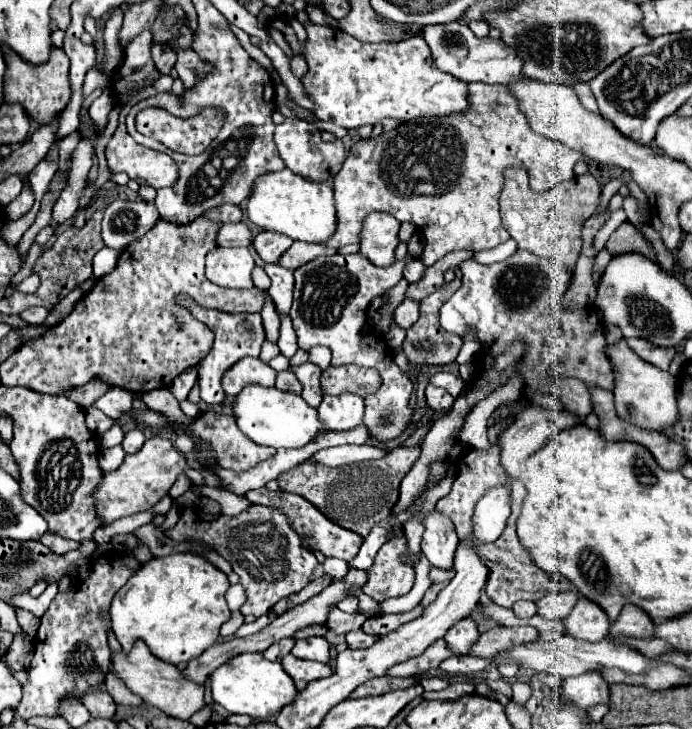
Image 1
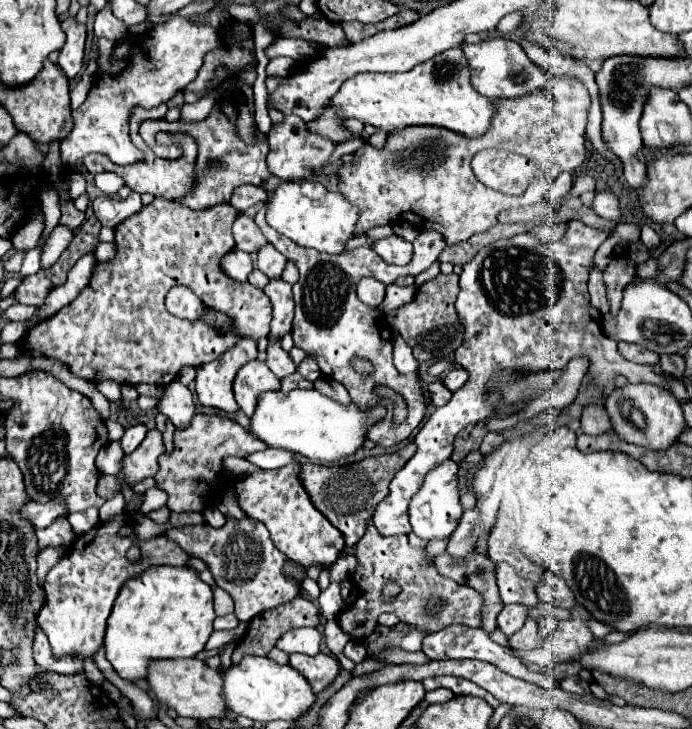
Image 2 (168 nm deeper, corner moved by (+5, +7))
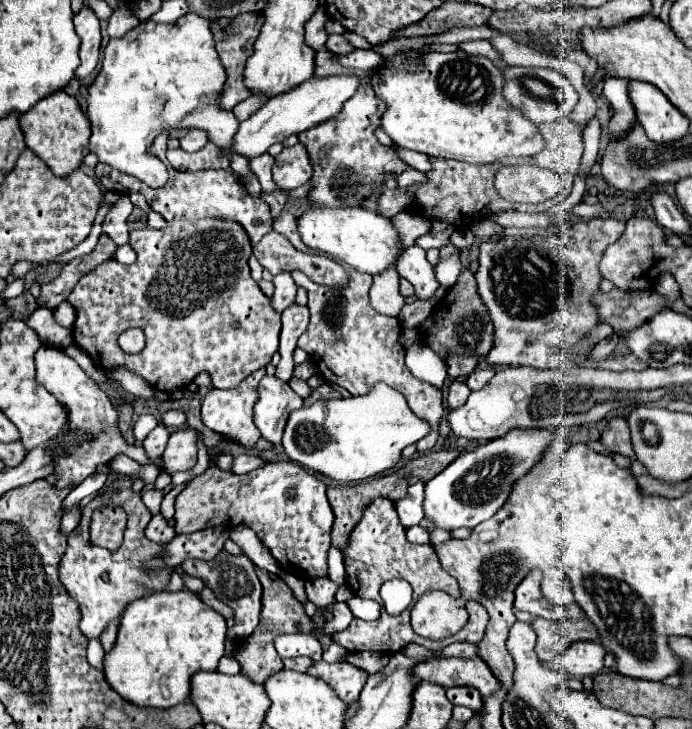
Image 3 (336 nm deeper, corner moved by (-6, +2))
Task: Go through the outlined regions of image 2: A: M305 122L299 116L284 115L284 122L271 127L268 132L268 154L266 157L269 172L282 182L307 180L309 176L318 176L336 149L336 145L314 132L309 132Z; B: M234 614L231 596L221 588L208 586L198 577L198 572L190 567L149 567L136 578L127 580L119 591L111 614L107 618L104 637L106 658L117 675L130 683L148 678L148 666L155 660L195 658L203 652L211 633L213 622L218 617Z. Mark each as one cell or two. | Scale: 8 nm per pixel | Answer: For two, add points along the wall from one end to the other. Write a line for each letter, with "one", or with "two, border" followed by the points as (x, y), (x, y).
A: one
B: two, border (210, 587), (213, 611), (216, 615)

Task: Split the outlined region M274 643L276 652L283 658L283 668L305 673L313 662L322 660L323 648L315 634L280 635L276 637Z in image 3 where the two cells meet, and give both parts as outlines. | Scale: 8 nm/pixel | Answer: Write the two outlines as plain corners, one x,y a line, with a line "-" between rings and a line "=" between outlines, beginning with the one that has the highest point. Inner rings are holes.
285,634
274,640
275,649
281,658
306,656
312,662
322,660
323,648
315,634
=
306,656
295,658
283,658
283,668
298,671
299,673
307,672
307,669
313,665
312,659

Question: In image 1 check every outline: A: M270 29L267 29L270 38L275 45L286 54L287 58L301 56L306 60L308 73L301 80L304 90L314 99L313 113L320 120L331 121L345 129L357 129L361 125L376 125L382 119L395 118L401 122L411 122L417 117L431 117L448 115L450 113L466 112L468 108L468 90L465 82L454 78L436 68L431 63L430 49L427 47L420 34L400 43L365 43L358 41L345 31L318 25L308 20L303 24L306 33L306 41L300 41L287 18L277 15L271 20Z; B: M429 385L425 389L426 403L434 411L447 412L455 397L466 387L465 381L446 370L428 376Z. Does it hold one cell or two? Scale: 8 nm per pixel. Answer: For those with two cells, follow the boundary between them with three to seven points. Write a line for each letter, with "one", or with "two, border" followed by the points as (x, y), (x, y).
A: one
B: two, border (429, 385), (432, 384), (445, 389), (454, 398)

